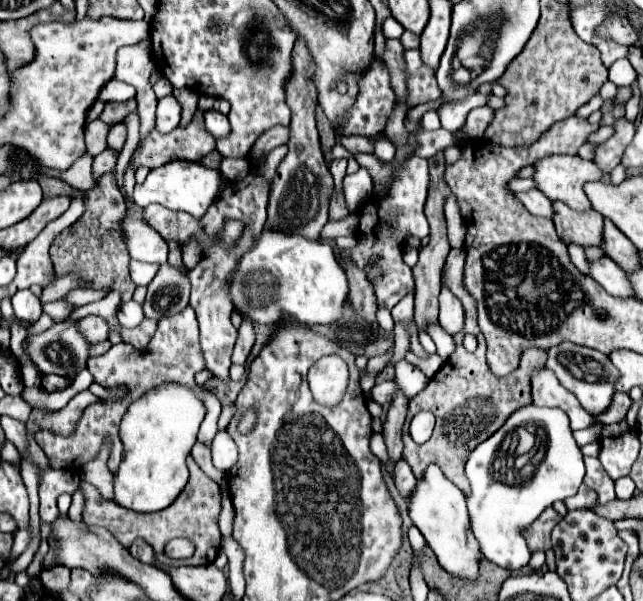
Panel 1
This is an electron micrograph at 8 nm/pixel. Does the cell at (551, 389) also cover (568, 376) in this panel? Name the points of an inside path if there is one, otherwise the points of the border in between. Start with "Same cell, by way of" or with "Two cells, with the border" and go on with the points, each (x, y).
Two cells, with the border (545, 365), (555, 373), (559, 382), (571, 394), (575, 395), (575, 398), (586, 410), (586, 413), (589, 413), (594, 419)

